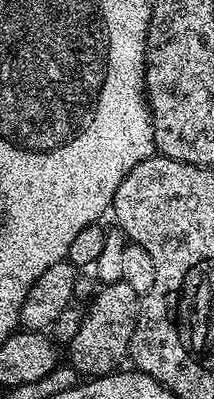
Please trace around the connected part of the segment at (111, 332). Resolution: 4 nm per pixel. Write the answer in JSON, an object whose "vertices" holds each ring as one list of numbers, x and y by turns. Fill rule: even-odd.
{"vertices":[[123,280,110,285,102,284,101,290,93,297,89,310,84,310,79,331,75,331,75,339,71,339,67,346,68,364,77,370,82,378,105,377,108,373,116,373,126,364,129,356,131,335,135,331,139,295,127,287]]}

